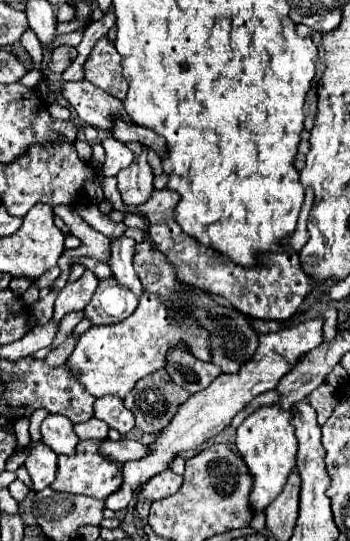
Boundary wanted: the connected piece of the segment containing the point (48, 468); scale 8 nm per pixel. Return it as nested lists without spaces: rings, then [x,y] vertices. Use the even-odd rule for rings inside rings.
[[[43,441],[29,443],[27,449],[29,449],[29,455],[25,459],[25,467],[29,471],[33,489],[41,491],[41,489],[49,487],[51,481],[55,479],[57,453],[51,451],[51,447],[47,447]]]

